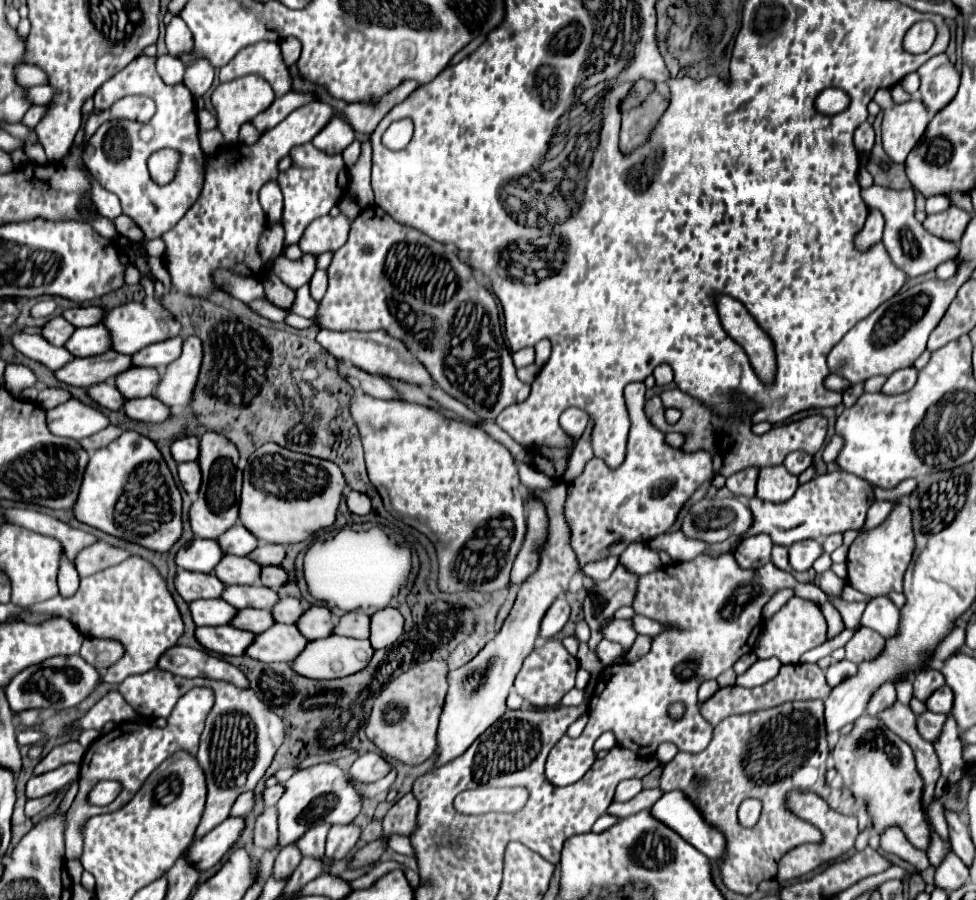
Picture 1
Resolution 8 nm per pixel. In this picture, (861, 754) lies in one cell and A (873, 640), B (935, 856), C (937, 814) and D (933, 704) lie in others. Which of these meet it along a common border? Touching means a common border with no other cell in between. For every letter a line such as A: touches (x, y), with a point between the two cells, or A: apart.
A: apart
B: touches (930, 839)
C: touches (926, 819)
D: apart

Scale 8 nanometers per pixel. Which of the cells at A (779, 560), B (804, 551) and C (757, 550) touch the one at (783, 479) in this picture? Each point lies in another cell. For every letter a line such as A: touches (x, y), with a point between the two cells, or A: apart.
A: apart
B: apart
C: apart

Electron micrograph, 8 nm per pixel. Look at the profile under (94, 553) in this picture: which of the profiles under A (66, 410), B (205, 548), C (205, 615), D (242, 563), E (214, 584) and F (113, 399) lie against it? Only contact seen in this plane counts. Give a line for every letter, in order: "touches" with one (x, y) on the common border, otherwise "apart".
A: apart
B: apart
C: apart
D: apart
E: apart
F: apart

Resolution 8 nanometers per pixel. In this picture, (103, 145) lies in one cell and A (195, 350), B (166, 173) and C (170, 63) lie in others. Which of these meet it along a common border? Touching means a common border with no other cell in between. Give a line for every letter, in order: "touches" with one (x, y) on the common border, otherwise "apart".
A: apart
B: touches (175, 168)
C: touches (161, 77)

